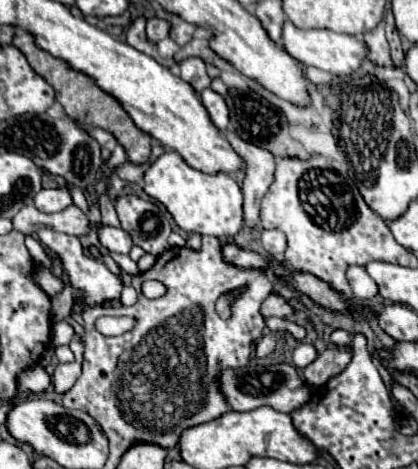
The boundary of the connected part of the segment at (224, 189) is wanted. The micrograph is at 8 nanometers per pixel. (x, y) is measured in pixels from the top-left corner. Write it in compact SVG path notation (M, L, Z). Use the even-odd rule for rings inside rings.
M165 151L145 173L145 193L161 201L173 215L175 223L187 233L213 235L219 239L233 239L243 227L243 195L229 173L207 175L193 169L177 151Z

